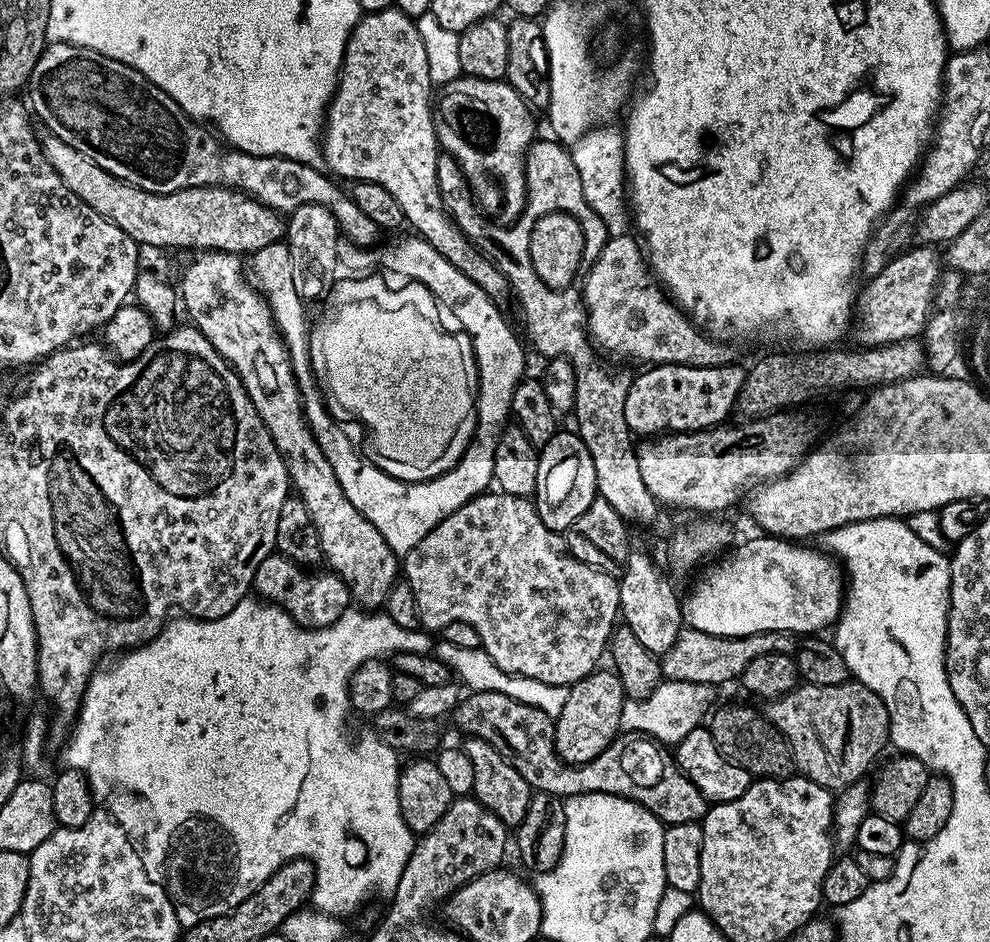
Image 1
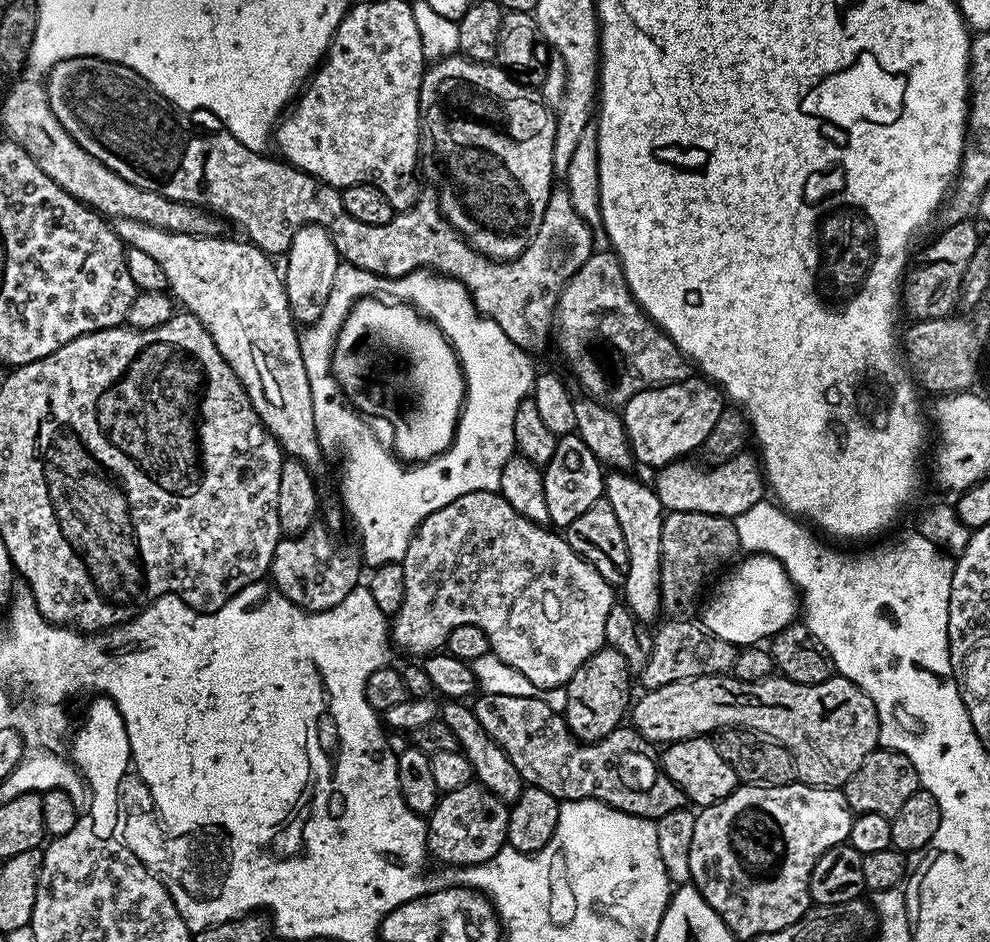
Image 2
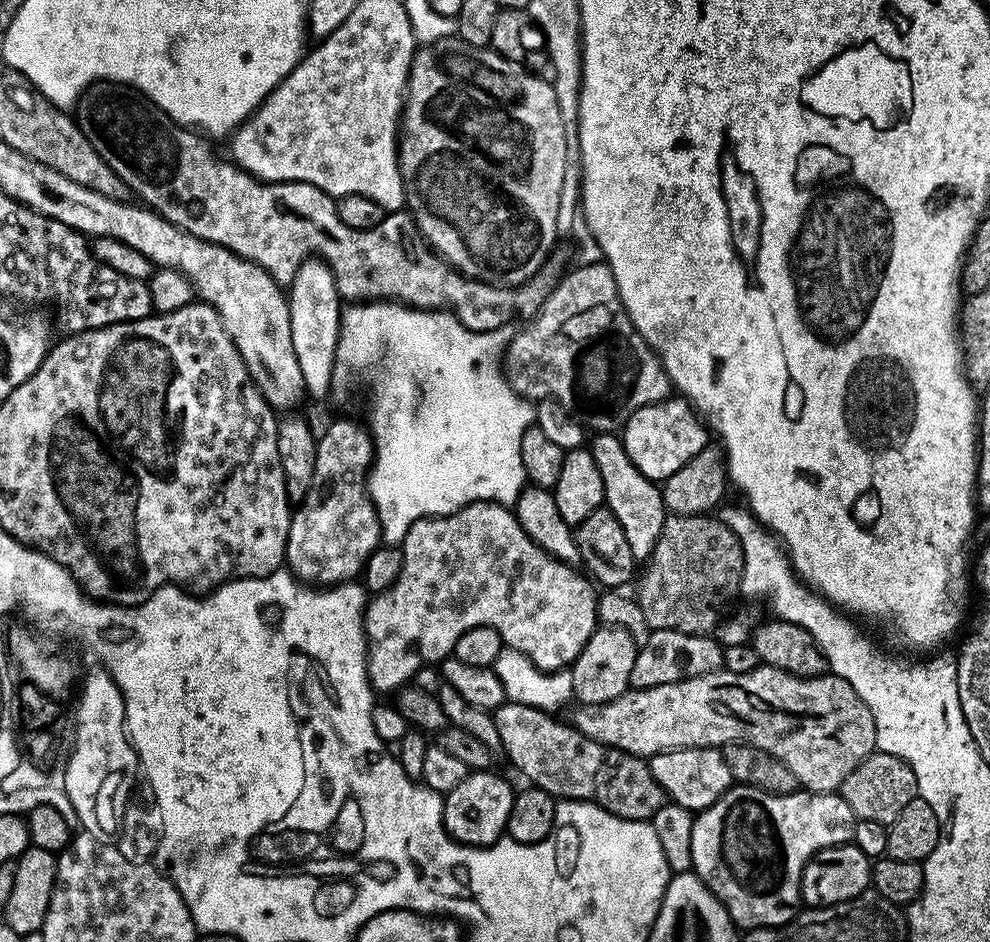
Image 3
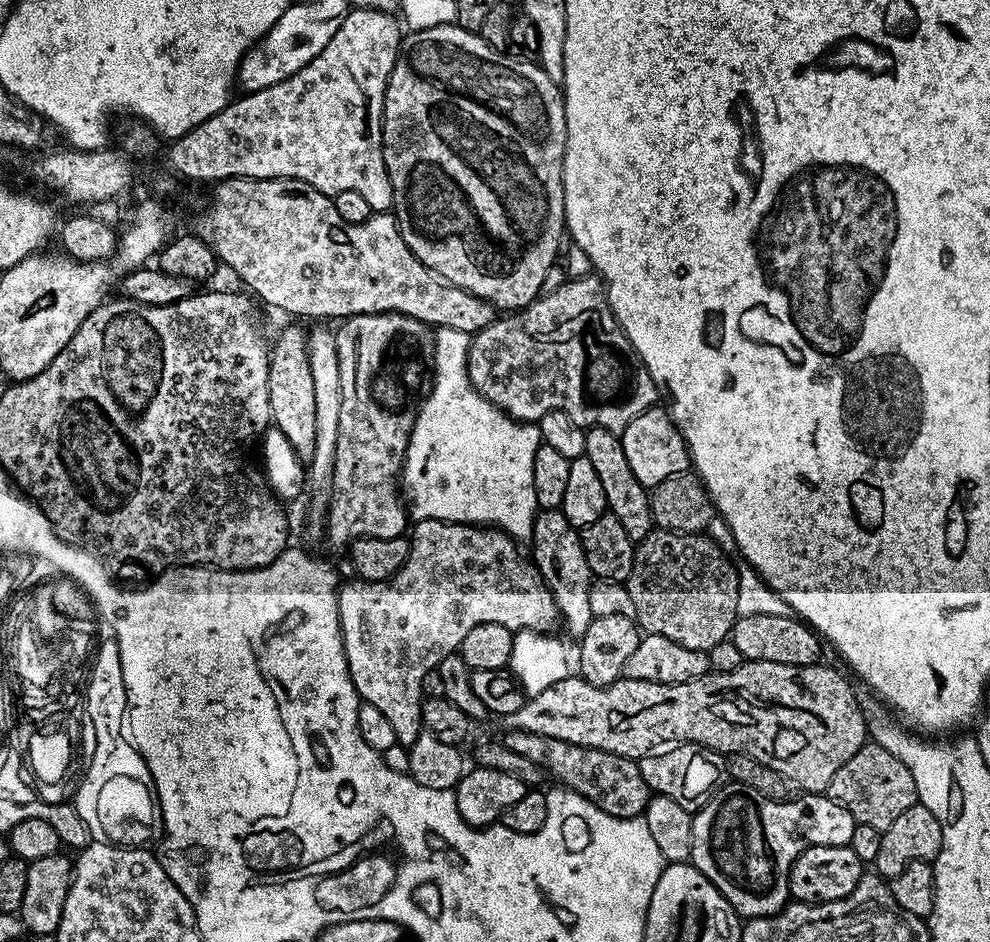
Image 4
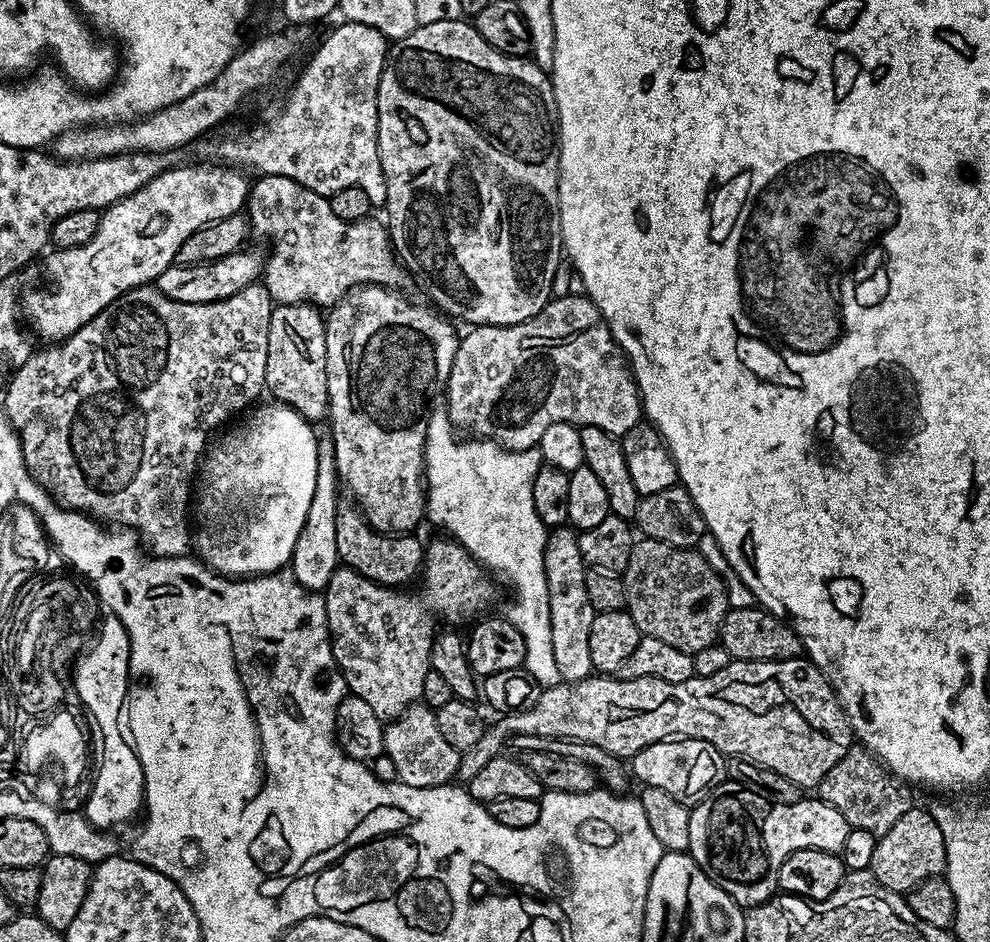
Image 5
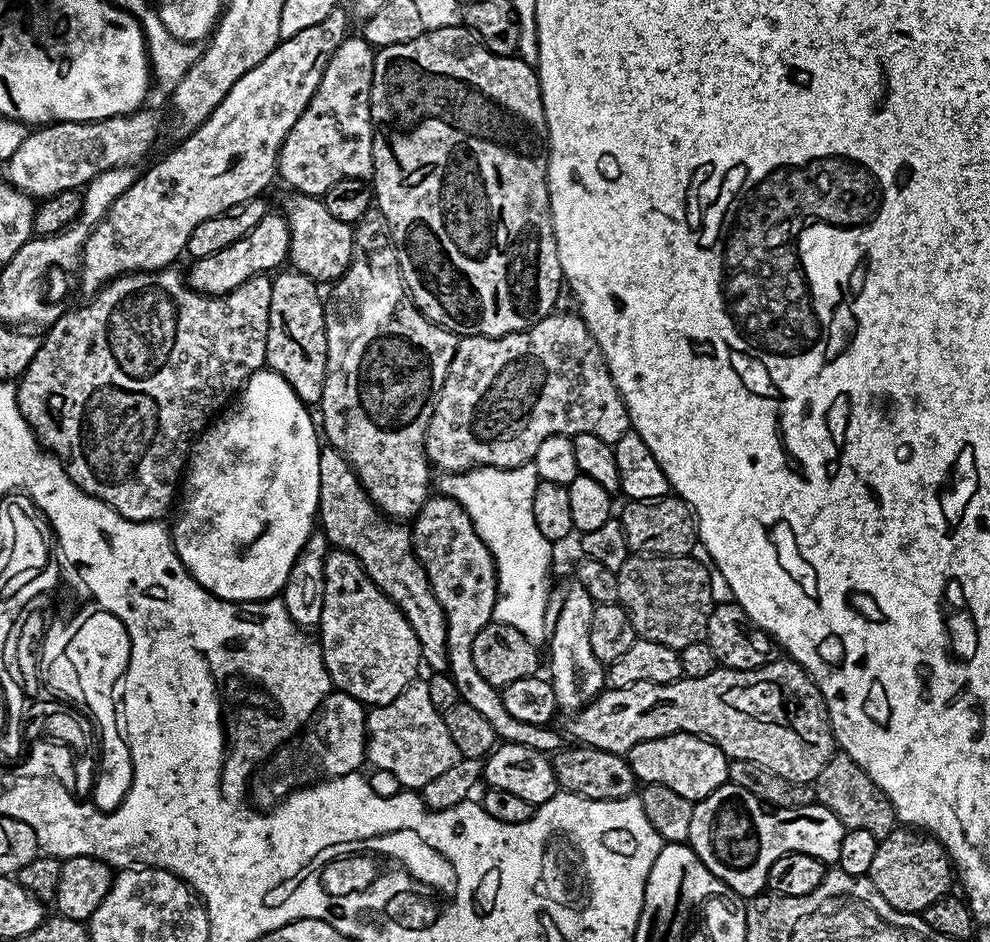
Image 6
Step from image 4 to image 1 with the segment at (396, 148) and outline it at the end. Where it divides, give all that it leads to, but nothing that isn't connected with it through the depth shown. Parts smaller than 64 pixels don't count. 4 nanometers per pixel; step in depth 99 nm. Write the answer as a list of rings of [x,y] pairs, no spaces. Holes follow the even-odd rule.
[[[461,74],[441,87],[435,97],[439,147],[456,159],[464,183],[485,217],[511,222],[524,212],[524,156],[538,136],[532,115],[533,109],[504,80],[483,80]]]

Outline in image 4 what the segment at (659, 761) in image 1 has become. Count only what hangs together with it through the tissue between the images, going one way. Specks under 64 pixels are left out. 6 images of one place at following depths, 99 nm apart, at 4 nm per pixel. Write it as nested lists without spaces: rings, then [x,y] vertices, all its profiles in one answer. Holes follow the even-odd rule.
[[[509,731],[507,735],[503,737],[502,743],[510,746],[510,750],[530,758],[530,762],[538,762],[538,766],[551,779],[553,776],[563,787],[598,806],[598,810],[618,818],[635,820],[643,817],[650,799],[650,789],[646,786],[646,778],[642,778],[642,770],[637,761],[597,748],[569,746],[565,740],[546,738],[533,732]]]

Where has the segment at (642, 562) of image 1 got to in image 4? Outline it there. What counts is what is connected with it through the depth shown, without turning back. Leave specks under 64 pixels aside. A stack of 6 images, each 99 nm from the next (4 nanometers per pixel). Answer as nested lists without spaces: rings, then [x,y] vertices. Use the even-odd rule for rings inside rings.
[[[602,428],[587,429],[586,450],[583,456],[594,465],[594,471],[602,481],[608,512],[614,518],[618,518],[618,522],[622,522],[633,542],[644,540],[646,534],[654,527],[650,510],[650,492],[642,486],[642,482],[638,482],[638,478],[634,478],[634,470],[630,470],[630,462],[626,462],[626,450],[622,450],[619,435]]]

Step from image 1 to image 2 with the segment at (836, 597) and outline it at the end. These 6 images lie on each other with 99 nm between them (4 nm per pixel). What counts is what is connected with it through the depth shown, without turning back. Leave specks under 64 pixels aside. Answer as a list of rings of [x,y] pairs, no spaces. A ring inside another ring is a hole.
[[[748,554],[743,558],[744,561],[741,559],[727,573],[729,576],[724,588],[713,594],[712,601],[704,610],[702,623],[718,638],[726,638],[726,642],[737,646],[756,646],[797,623],[802,604],[798,599],[798,589],[782,562],[763,554]]]

